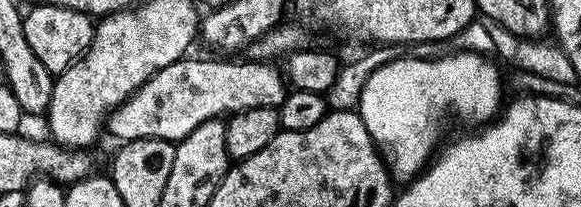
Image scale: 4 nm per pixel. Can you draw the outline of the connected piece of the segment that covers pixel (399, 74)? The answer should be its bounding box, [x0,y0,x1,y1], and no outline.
[356,51,504,182]

